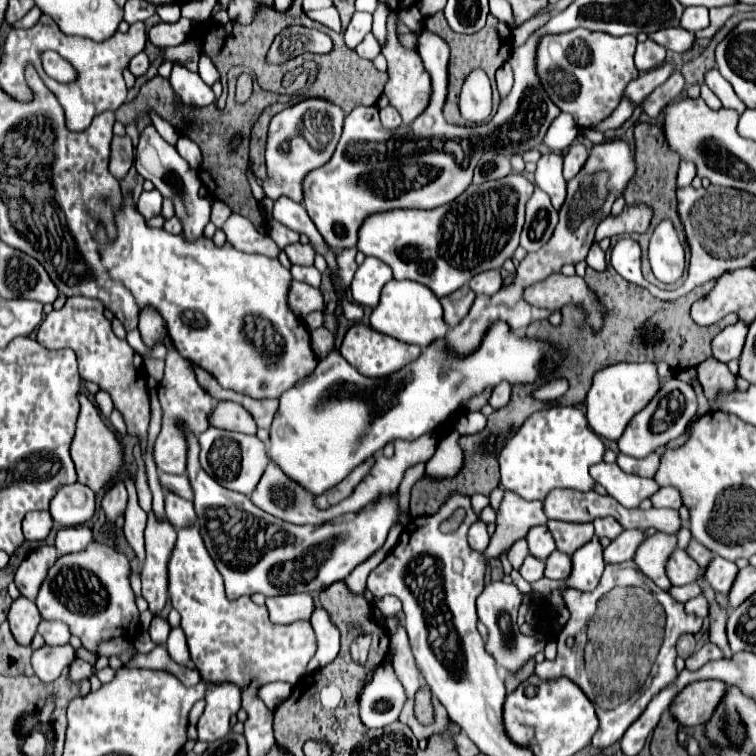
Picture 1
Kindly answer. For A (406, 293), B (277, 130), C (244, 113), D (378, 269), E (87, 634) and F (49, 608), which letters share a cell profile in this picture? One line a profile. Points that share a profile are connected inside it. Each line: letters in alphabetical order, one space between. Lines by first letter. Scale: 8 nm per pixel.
A
B
C
D
E F

